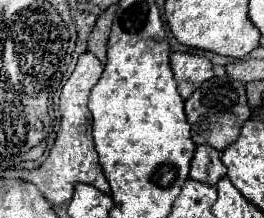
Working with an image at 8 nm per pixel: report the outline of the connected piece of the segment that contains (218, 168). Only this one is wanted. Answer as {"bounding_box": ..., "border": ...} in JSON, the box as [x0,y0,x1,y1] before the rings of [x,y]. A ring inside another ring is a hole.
{"bounding_box":[189,146,227,186],"border":[[[197,146],[195,156],[191,160],[189,176],[209,186],[217,186],[217,182],[225,176],[227,168],[221,162],[221,152],[209,146]]]}

